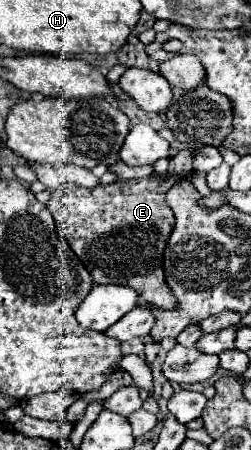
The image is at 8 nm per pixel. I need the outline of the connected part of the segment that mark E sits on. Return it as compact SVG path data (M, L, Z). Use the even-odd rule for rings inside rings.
M144 177L134 181L116 181L86 189L74 183L62 183L50 197L48 209L54 215L58 233L68 241L78 259L90 271L94 283L112 283L132 287L142 303L156 307L174 307L174 295L164 281L162 251L174 227L174 213L166 205L166 191L180 177Z

